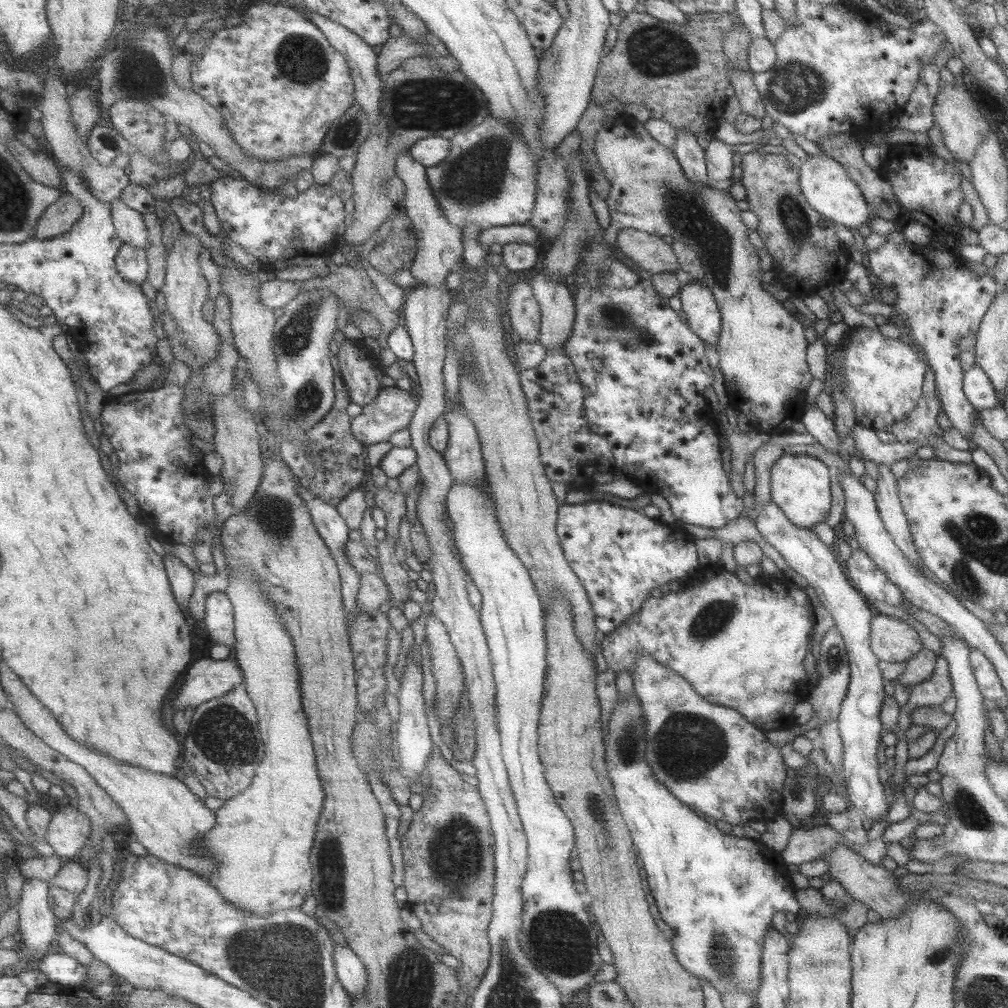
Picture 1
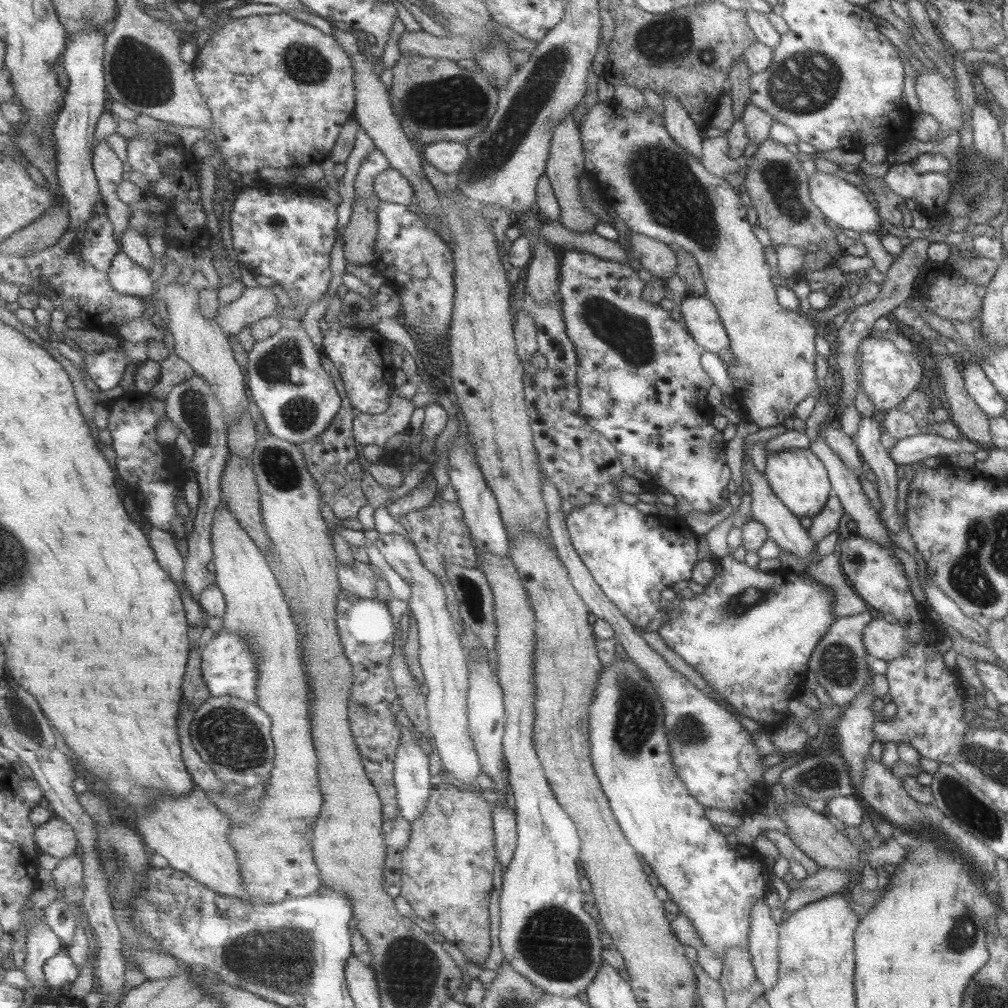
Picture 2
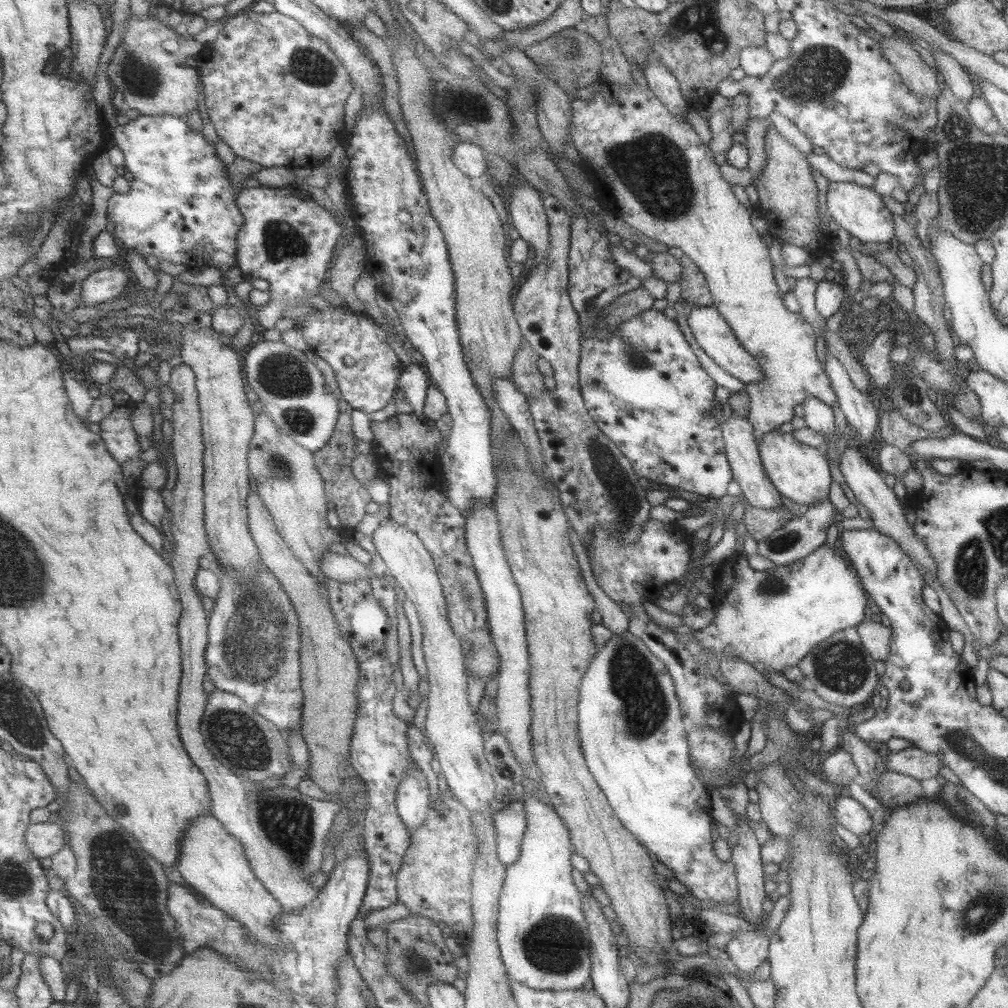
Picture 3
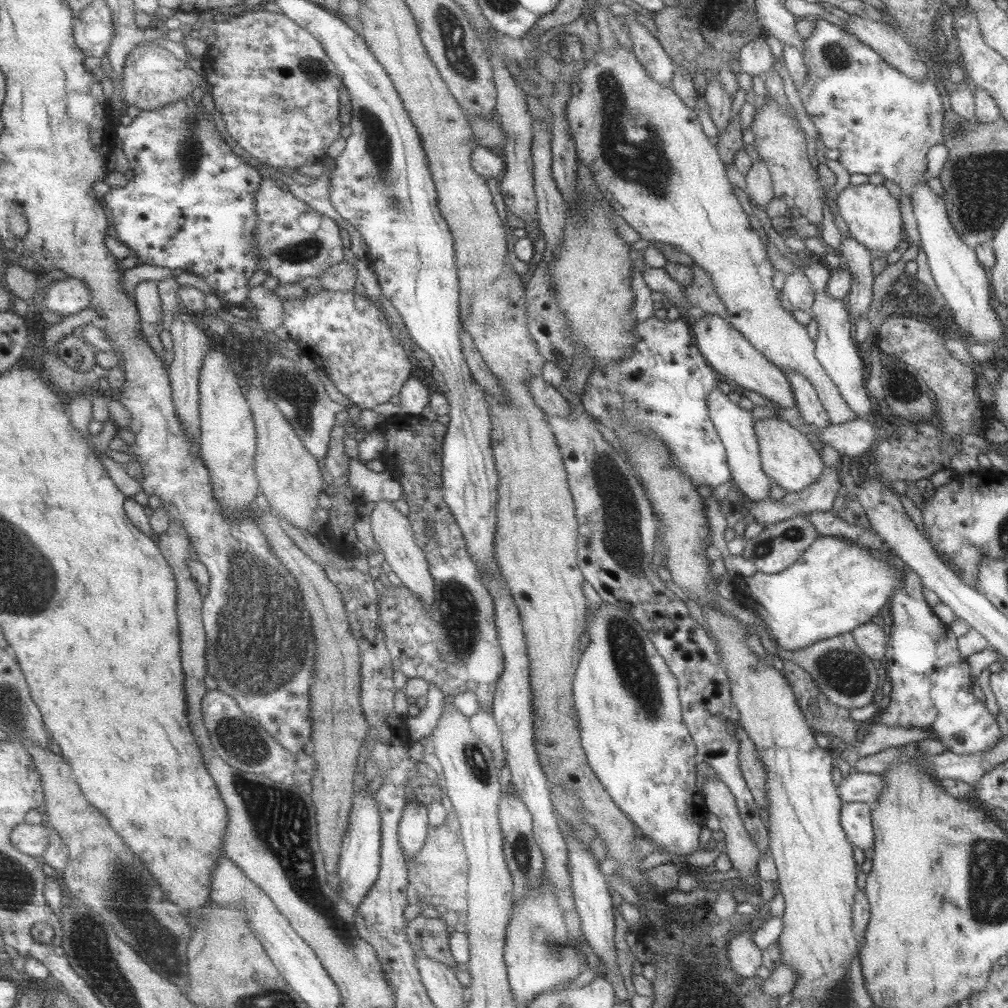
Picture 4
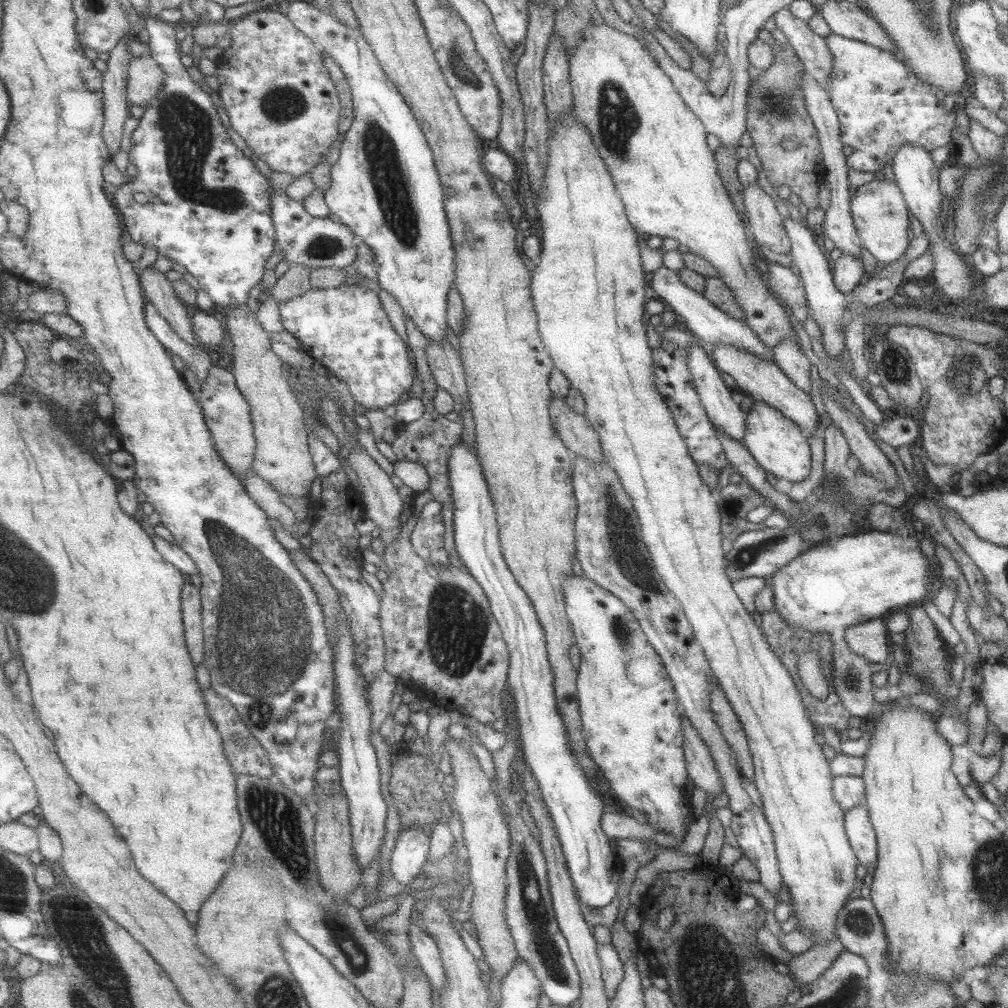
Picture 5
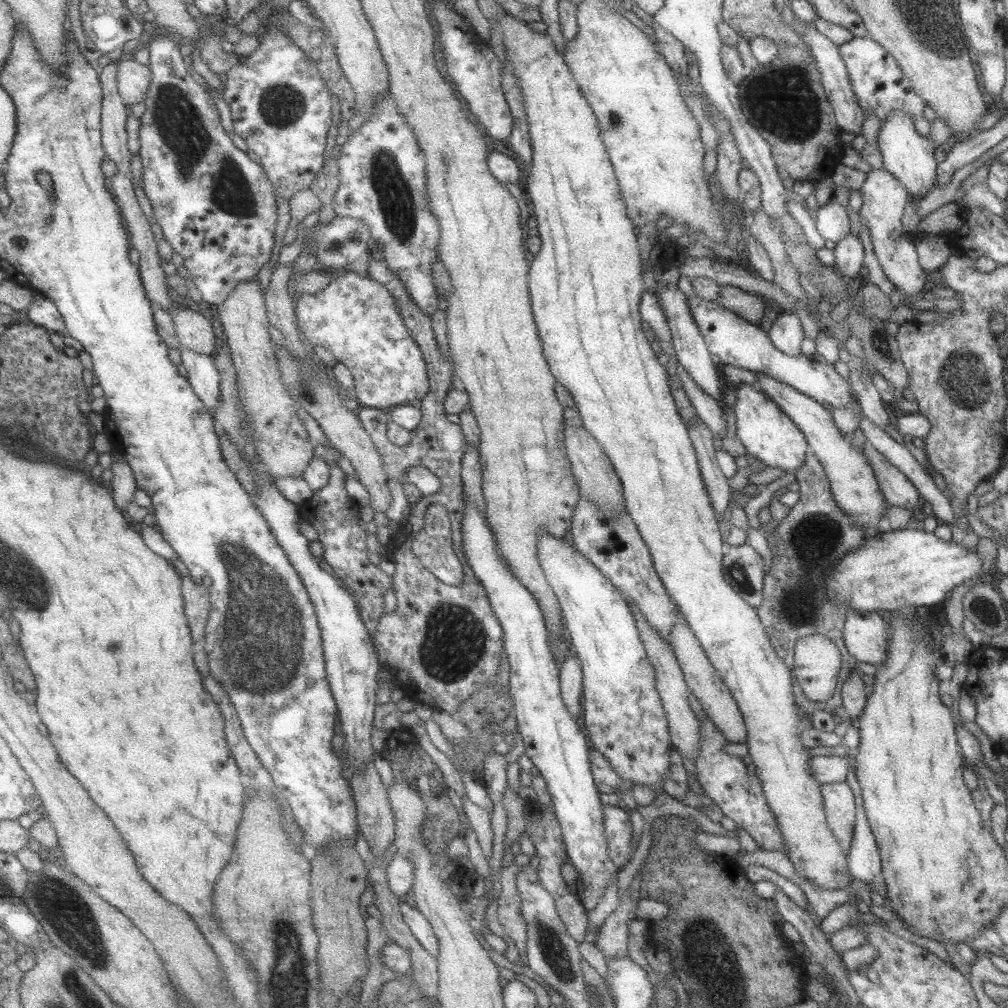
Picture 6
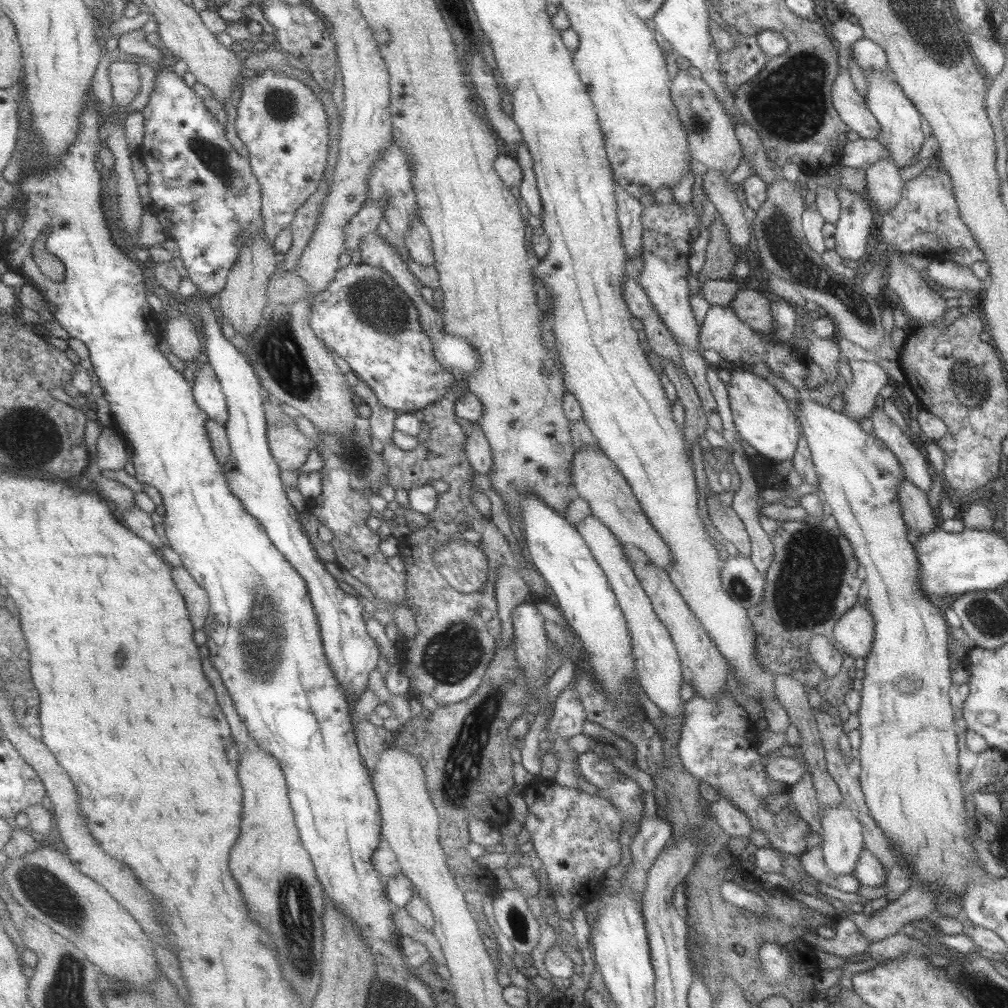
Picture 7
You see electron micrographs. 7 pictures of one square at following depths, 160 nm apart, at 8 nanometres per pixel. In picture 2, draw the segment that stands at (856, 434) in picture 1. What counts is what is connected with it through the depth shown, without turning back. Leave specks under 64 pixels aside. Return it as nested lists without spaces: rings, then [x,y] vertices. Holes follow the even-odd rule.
[[[928,432],[927,434],[901,437],[886,451],[895,464],[903,466],[905,464],[915,464],[930,456],[945,459],[950,454],[953,456],[959,452],[969,452],[971,454],[979,448],[985,447],[964,437],[957,440],[947,440],[942,436]]]

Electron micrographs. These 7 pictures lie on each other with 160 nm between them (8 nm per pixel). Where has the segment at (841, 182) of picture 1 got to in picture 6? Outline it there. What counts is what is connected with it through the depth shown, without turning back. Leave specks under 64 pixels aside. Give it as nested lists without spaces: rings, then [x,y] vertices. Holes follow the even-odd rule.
[[[872,169],[866,174],[863,184],[858,188],[858,192],[862,197],[862,206],[858,210],[860,221],[865,228],[872,244],[872,251],[880,265],[883,274],[886,278],[908,298],[915,300],[922,296],[923,284],[925,282],[926,272],[918,263],[918,254],[916,253],[914,243],[911,239],[904,239],[907,234],[904,234],[904,228],[901,222],[903,211],[906,203],[910,200],[904,186],[888,171],[884,169]]]

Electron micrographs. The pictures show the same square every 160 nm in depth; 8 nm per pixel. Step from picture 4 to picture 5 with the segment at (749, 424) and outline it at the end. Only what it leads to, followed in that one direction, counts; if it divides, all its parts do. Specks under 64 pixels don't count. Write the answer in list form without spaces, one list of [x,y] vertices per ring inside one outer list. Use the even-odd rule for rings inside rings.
[[[689,345],[688,350],[688,369],[690,372],[691,382],[701,401],[701,406],[705,409],[709,422],[716,428],[716,432],[721,432],[725,436],[743,443],[745,432],[746,412],[740,405],[731,399],[731,388],[721,379],[721,373],[711,358],[698,345]]]

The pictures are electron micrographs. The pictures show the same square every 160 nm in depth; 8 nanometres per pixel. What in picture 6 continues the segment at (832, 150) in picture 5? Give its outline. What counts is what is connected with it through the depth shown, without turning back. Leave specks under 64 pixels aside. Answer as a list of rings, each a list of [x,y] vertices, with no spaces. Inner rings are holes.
[[[829,200],[813,212],[813,219],[819,236],[823,240],[837,243],[849,233],[850,218],[842,204]]]

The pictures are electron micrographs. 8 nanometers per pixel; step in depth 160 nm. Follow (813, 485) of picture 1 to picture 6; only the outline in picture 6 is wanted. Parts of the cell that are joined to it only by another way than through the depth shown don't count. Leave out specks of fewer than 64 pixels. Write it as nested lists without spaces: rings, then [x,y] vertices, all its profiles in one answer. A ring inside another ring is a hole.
[[[741,382],[737,384],[734,395],[735,432],[743,448],[765,467],[779,468],[786,472],[797,470],[804,463],[808,449],[804,434],[764,392],[754,386]]]

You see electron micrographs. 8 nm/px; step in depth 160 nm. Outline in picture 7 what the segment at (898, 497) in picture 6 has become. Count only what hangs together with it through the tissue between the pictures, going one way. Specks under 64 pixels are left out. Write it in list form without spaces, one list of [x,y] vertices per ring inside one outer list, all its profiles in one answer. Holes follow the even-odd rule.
[[[901,479],[896,486],[897,501],[903,521],[907,527],[921,534],[933,532],[939,528],[939,517],[929,507],[926,494],[911,481]]]

